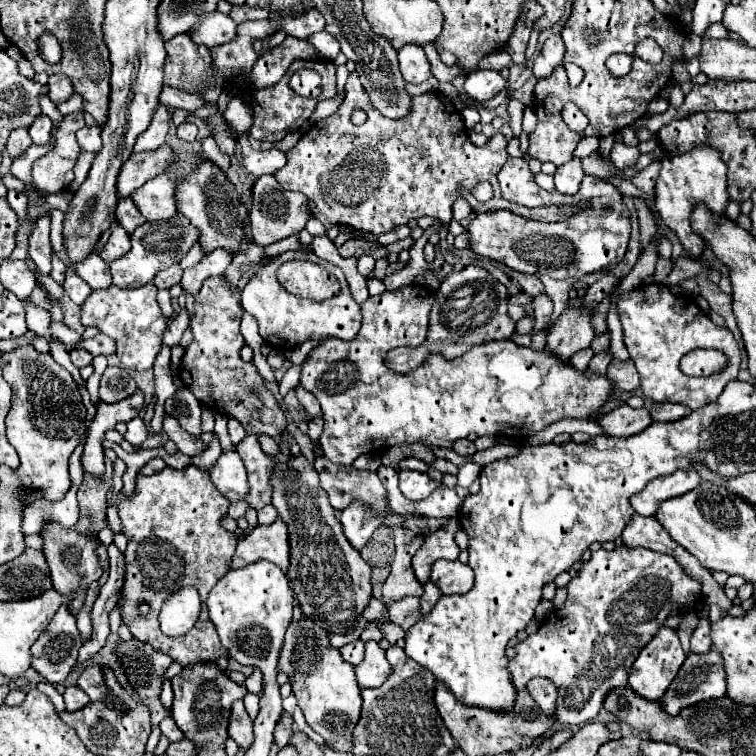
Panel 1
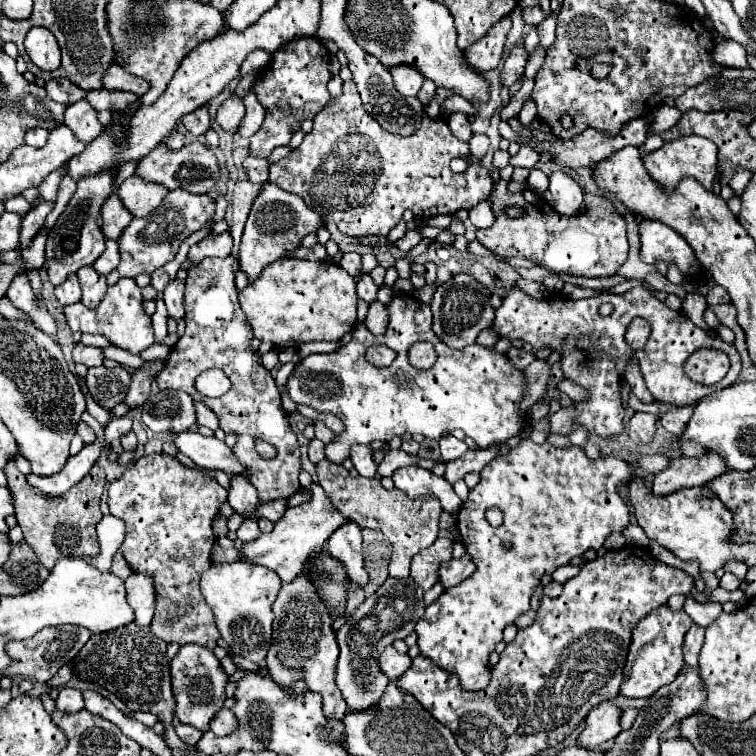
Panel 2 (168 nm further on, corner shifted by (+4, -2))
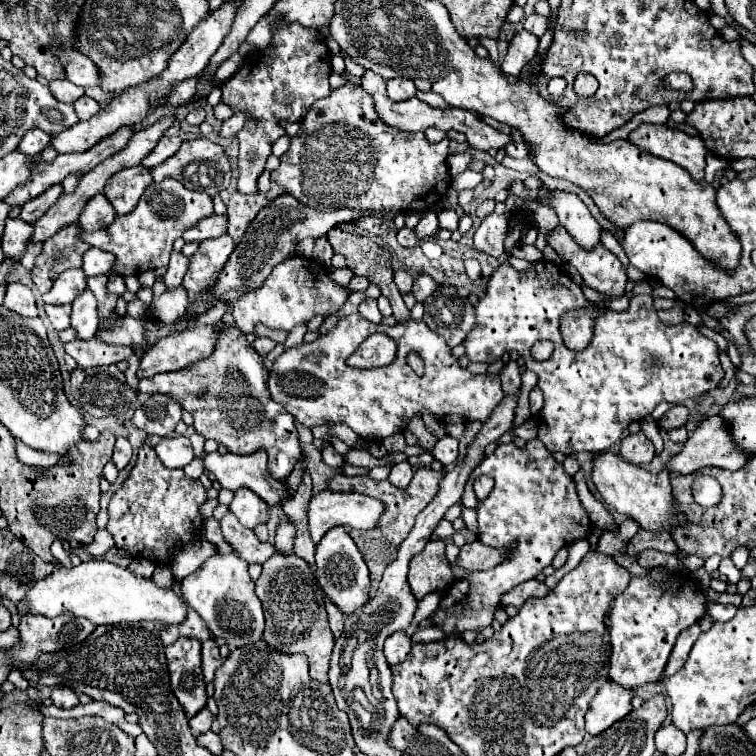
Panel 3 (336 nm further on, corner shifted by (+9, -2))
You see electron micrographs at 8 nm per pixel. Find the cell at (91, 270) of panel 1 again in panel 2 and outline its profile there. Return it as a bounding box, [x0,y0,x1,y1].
[76,266,108,308]

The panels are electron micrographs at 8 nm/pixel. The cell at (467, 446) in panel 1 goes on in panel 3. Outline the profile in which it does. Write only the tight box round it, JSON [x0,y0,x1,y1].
[429,436,459,466]

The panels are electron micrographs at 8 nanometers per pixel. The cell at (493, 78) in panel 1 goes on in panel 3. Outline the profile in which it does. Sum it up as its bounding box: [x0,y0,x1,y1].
[501,30,539,76]

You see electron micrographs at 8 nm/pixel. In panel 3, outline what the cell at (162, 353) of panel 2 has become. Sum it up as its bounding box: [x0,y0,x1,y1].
[65,338,133,368]

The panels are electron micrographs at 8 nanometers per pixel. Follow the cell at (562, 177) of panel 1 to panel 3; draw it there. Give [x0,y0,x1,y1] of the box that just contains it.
[547,190,601,250]

